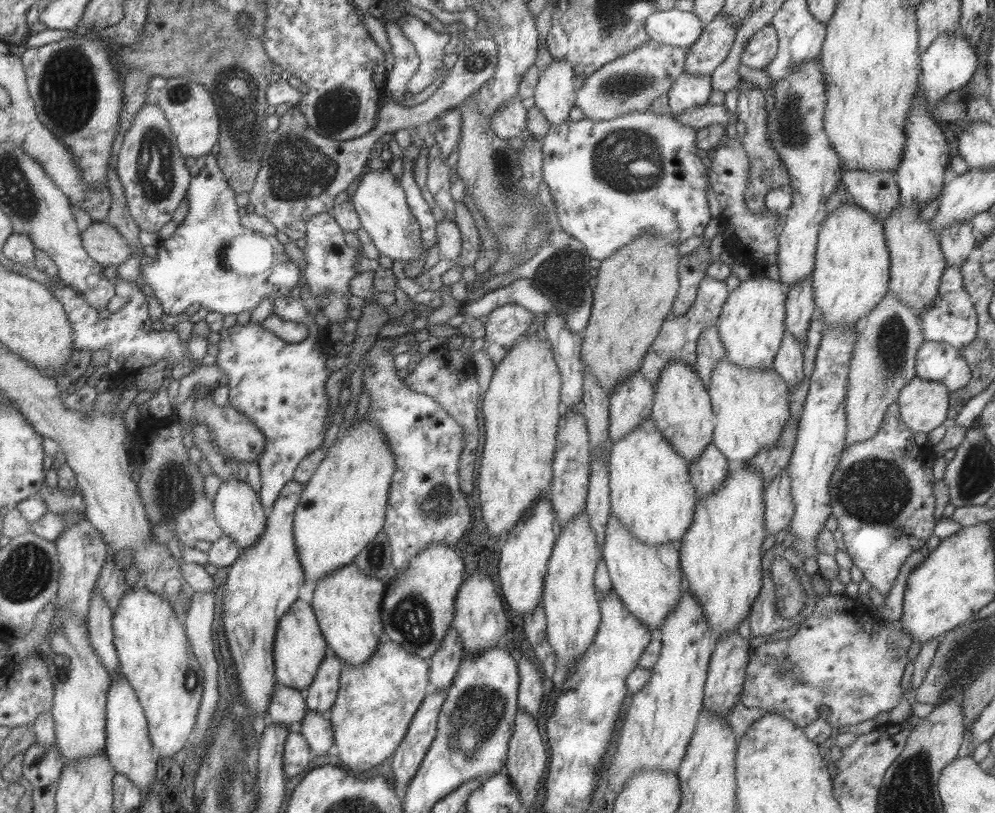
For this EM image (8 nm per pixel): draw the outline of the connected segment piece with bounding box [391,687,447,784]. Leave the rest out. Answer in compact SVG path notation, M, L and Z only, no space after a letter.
M430 689L430 693L408 725L402 742L392 755L394 781L408 784L420 768L437 733L437 720L444 705L447 690Z

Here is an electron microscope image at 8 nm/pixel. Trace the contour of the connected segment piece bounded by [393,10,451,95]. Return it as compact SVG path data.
M404 12L394 20L403 35L415 44L419 56L419 69L406 83L406 92L418 95L433 84L439 76L444 46L450 43L450 33L440 33L419 17Z

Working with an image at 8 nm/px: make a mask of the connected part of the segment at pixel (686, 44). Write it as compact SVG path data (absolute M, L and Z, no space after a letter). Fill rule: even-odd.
M676 7L653 12L645 20L650 39L686 50L700 38L703 28L701 20L692 11L682 11Z

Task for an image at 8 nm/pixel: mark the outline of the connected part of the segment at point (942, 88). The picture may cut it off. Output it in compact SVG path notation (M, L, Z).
M962 32L942 33L938 35L926 51L921 53L921 90L928 104L935 104L942 96L962 89L972 78L978 68L976 48Z

